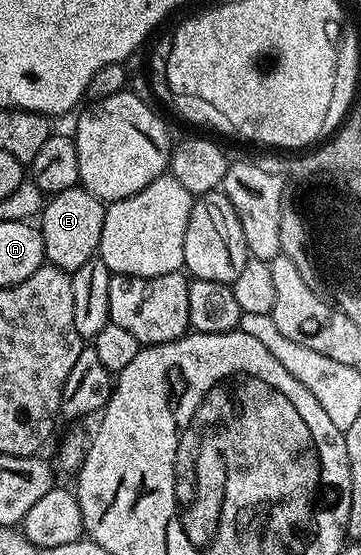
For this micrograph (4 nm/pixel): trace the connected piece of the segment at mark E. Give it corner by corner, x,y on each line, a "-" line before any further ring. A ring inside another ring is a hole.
81,187
53,194
43,204
40,214
46,261
67,271
84,267
84,263
95,257
100,247
100,231
104,231
105,214
106,205
103,201

